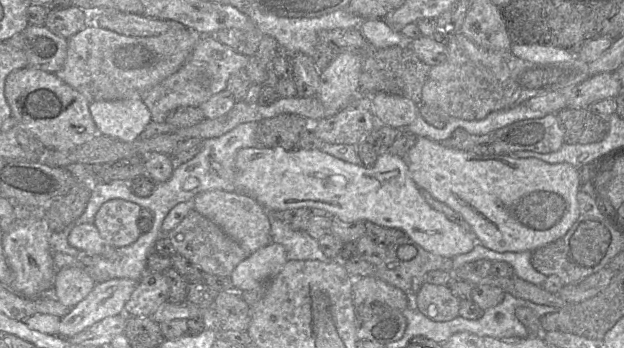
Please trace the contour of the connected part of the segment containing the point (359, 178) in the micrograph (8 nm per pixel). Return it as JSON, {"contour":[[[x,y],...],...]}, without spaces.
{"contour":[[[244,148],[236,155],[235,187],[237,191],[252,196],[268,212],[318,208],[342,221],[369,221],[386,228],[398,228],[424,250],[443,257],[453,259],[471,251],[477,244],[462,227],[450,221],[443,213],[434,210],[426,202],[422,190],[412,179],[403,158],[388,151],[380,154],[373,166],[365,167],[342,161],[321,150]]]}

